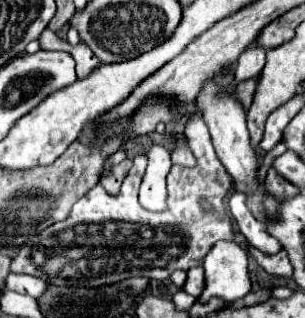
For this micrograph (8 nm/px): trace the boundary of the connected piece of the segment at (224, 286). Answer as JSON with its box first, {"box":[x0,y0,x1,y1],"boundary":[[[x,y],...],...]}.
{"box":[199,241,251,301],"boundary":[[[219,241],[205,257],[205,289],[199,301],[221,297],[227,301],[243,299],[251,291],[247,251],[235,241]]]}

